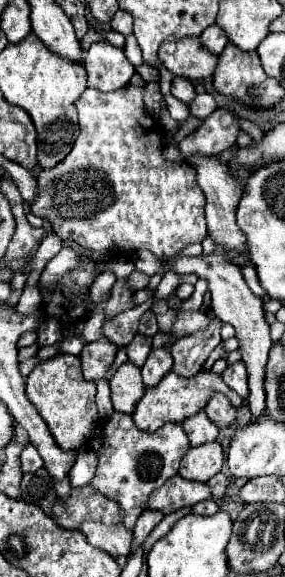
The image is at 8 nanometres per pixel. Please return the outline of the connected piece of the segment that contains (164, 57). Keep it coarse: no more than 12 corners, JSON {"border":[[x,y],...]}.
{"border":[[199,37],[163,43],[159,59],[173,75],[211,77],[217,57]]}

